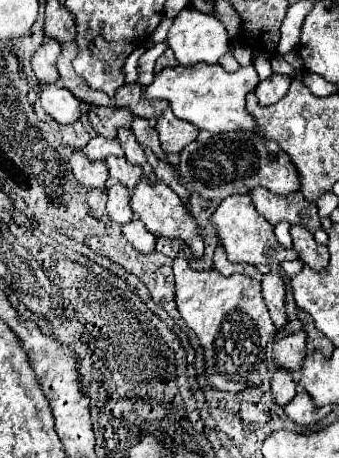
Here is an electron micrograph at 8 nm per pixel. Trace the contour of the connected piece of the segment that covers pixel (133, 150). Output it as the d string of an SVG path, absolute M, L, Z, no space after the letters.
M119 128L117 138L123 142L123 148L125 148L125 156L127 156L127 160L129 160L129 162L139 164L139 166L145 170L145 176L149 178L149 182L157 180L157 178L155 178L153 168L149 166L149 162L147 162L147 158L145 158L143 148L141 148L141 146L139 146L139 142L135 140L135 134L133 134L131 130L127 130L127 128L123 128L123 130Z

